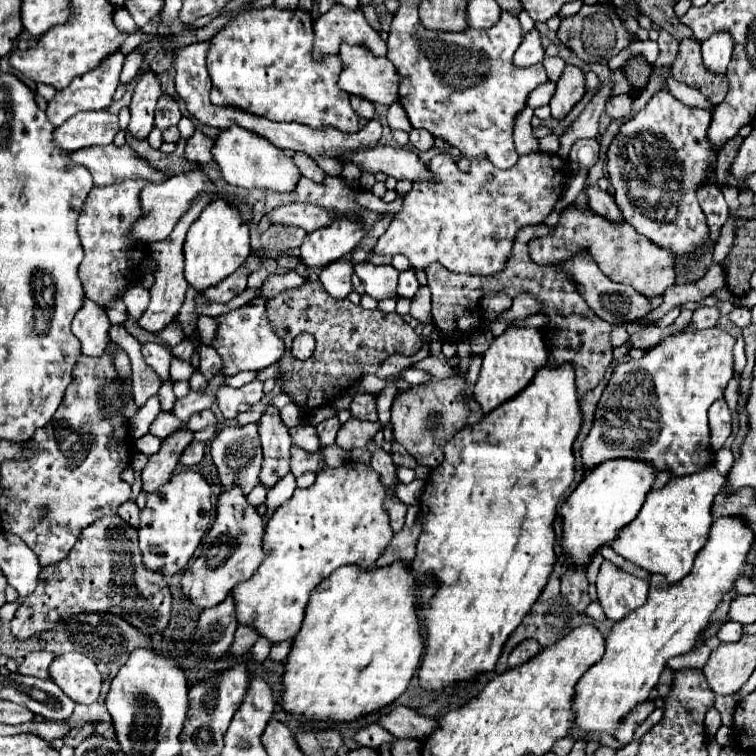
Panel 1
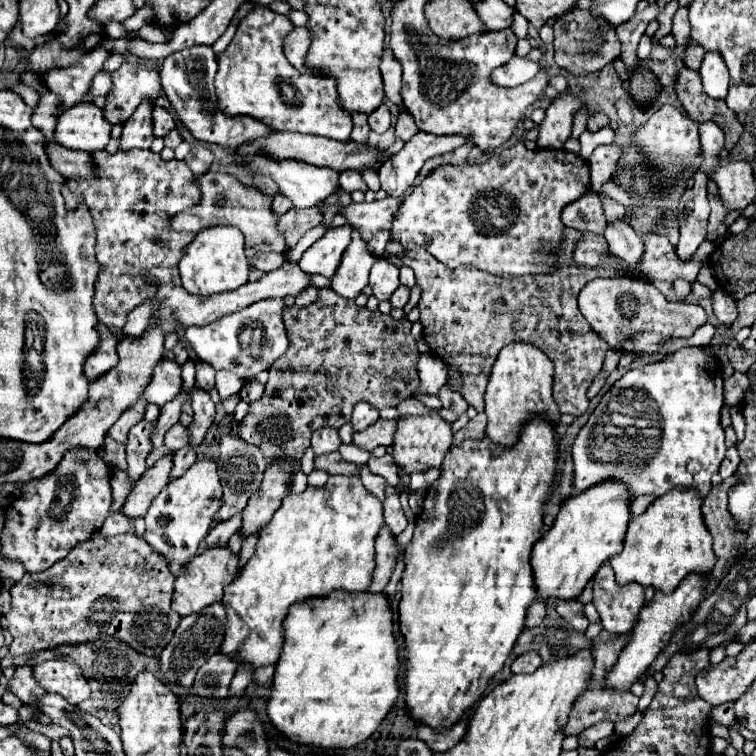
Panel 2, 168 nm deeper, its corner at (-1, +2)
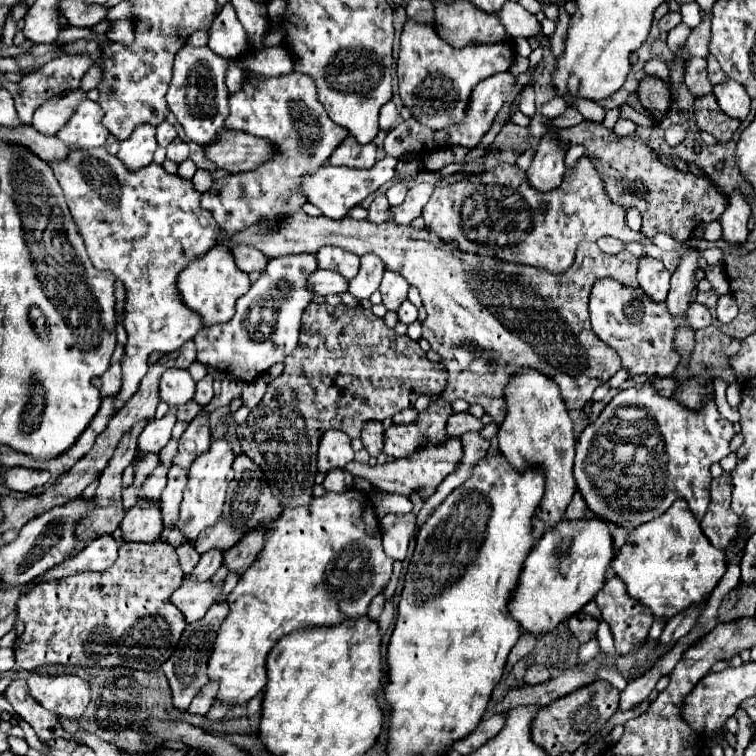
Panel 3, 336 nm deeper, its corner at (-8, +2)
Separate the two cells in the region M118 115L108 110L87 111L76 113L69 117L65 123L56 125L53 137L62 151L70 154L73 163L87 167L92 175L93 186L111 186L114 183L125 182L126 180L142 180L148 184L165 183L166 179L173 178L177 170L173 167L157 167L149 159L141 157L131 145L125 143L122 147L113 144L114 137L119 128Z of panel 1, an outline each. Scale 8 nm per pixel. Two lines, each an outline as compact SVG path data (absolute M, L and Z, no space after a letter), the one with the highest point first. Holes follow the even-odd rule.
M108 110L76 113L73 117L69 117L65 123L56 125L56 128L53 131L56 146L62 149L62 151L67 151L71 154L74 151L84 150L84 147L113 144L113 138L120 130L117 117L118 115L114 115Z
M125 143L122 147L114 144L104 146L84 147L84 150L74 151L70 154L73 163L87 167L92 175L93 186L111 186L114 183L125 182L126 180L142 180L148 184L165 183L166 179L173 178L177 170L173 167L157 167L149 159L141 157L131 145Z

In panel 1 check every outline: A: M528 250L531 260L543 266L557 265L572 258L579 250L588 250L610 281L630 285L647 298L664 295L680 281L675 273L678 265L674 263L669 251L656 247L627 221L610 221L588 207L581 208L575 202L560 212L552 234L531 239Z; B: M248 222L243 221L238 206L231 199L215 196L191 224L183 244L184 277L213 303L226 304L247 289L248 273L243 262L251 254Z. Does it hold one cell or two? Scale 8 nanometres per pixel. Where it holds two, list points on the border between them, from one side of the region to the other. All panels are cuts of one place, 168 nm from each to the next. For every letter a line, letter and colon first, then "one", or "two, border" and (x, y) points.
A: one
B: two, border (242, 266), (237, 268), (228, 277), (223, 278), (202, 292)

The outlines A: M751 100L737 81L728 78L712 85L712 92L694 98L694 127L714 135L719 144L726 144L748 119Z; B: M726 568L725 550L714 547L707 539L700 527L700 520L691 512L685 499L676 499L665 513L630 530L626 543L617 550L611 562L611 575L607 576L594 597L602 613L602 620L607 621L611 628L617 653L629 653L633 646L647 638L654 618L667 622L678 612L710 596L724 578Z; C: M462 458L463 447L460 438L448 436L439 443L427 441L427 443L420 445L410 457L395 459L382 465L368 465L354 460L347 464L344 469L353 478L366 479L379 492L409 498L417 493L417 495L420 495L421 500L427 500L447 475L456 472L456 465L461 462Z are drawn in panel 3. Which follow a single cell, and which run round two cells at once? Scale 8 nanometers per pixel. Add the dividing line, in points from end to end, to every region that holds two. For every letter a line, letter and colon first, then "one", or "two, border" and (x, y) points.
A: two, border (712, 92), (717, 104), (725, 112), (744, 121)
B: two, border (611, 573), (615, 573), (622, 580), (626, 590), (634, 598), (644, 603), (654, 617)
C: one

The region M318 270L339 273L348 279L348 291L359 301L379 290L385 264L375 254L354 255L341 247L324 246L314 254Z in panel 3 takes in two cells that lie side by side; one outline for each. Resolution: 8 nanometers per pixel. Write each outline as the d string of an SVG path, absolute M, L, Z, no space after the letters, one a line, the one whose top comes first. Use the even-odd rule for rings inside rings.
M324 246L314 254L318 270L328 270L339 273L348 280L357 276L360 266L360 256L354 255L341 247Z
M375 254L360 256L357 276L348 280L348 291L359 301L368 300L372 293L379 290L385 264Z

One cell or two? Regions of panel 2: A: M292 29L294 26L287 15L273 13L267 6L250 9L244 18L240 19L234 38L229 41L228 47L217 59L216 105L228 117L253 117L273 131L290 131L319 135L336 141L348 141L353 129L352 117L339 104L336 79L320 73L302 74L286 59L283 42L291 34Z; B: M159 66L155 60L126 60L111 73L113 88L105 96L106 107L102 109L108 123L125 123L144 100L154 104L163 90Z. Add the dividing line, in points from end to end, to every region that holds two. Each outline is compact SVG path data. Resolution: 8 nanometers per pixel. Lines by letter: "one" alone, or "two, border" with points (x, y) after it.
A: one
B: one

